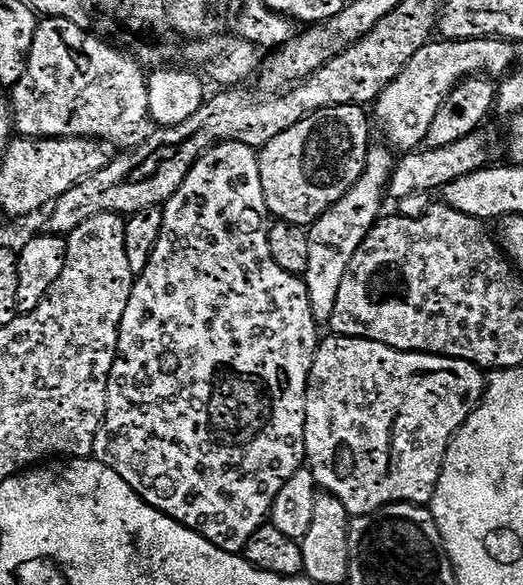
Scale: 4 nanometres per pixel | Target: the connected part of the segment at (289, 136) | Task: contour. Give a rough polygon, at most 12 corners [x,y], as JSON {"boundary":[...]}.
{"boundary":[[370,114],[307,115],[257,162],[270,214],[310,227],[365,170]]}

